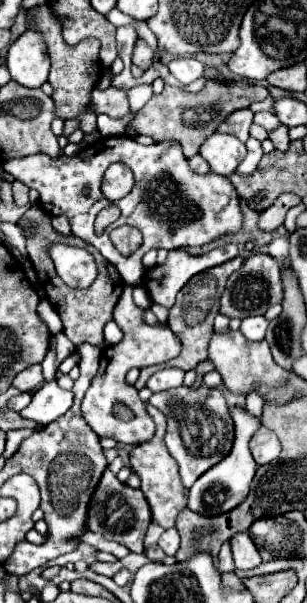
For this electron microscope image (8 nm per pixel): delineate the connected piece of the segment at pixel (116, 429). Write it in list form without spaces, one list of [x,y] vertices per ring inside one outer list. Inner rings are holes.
[[[132,285],[124,287],[122,297],[114,309],[114,321],[124,331],[124,337],[120,343],[104,347],[100,369],[94,375],[94,379],[86,391],[86,397],[82,401],[84,419],[98,433],[98,437],[114,437],[122,445],[126,445],[126,443],[140,445],[140,443],[150,441],[150,437],[154,435],[154,421],[146,411],[146,403],[138,397],[138,391],[126,383],[126,373],[134,367],[148,367],[148,365],[156,365],[156,363],[166,363],[168,359],[174,359],[180,355],[180,339],[168,329],[168,325],[154,325],[152,327],[152,325],[144,323],[146,309],[142,309],[134,303],[132,289],[134,289]],[[116,401],[122,401],[132,409],[132,413],[134,413],[132,421],[120,421],[114,417],[112,405]]]

